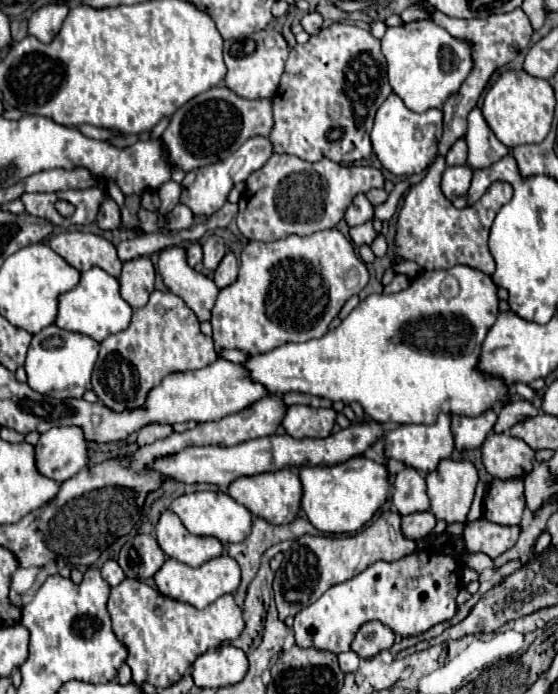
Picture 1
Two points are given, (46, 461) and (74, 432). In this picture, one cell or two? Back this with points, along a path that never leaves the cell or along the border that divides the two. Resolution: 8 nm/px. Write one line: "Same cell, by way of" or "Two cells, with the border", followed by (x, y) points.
Same cell, by way of (48, 461)

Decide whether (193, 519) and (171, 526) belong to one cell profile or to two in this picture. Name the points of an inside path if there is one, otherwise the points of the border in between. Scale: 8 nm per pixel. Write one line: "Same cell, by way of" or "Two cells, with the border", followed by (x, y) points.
Two cells, with the border (170, 509), (179, 516), (185, 528), (193, 536), (217, 538), (225, 546)

